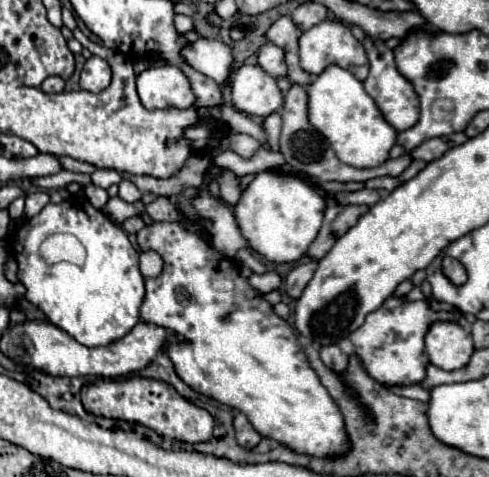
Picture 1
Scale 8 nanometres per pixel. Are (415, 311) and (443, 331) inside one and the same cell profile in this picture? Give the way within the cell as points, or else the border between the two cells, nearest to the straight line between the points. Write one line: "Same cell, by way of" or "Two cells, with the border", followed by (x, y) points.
Two cells, with the border (431, 365), (425, 343), (425, 337), (427, 331), (430, 330), (430, 326), (434, 322), (461, 323), (463, 321)

